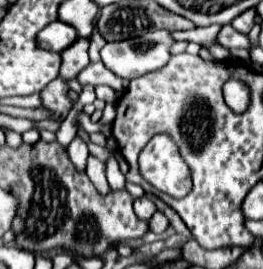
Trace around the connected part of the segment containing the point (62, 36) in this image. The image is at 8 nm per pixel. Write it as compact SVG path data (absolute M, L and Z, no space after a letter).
M53 21L51 25L47 25L39 35L37 35L37 43L43 49L51 49L51 51L65 51L69 45L73 45L73 41L77 39L77 31L71 25L65 25L63 21Z

